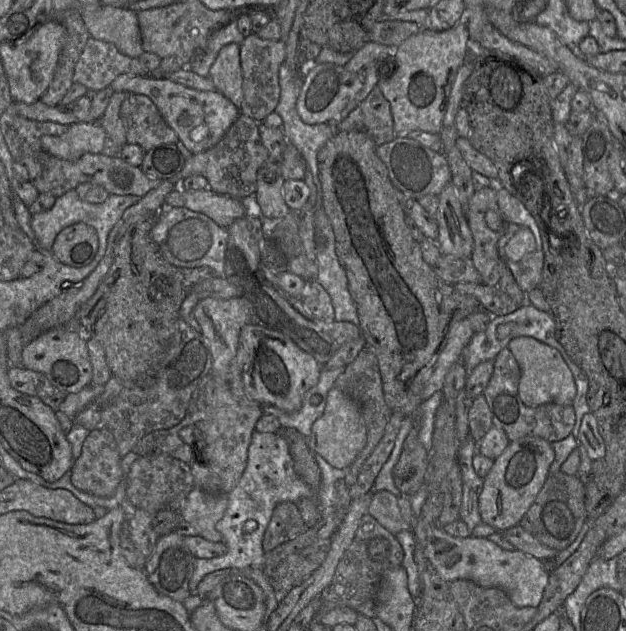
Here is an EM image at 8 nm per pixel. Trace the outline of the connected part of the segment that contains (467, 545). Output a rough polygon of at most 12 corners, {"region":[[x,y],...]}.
{"region":[[401,515],[439,576],[503,590],[538,607],[549,573],[542,560],[485,537],[453,537]]}

